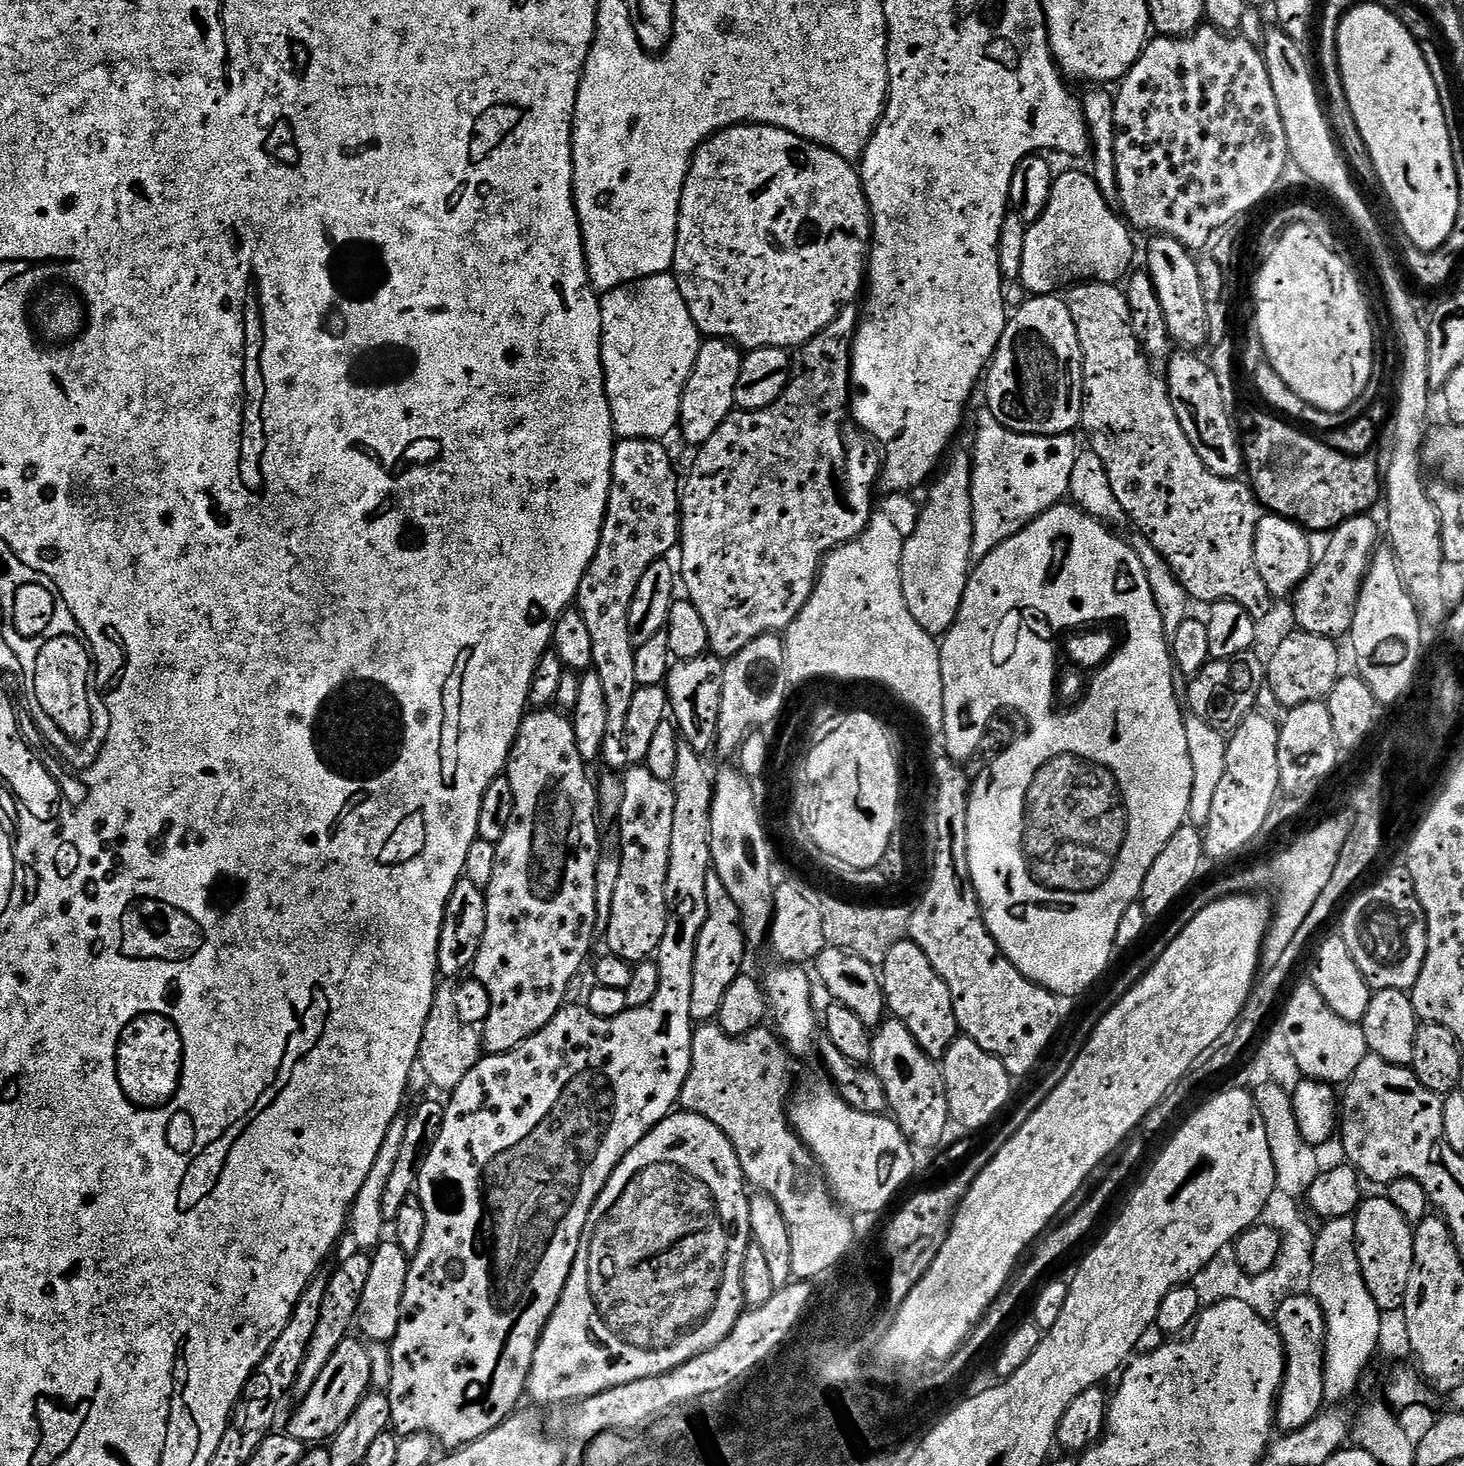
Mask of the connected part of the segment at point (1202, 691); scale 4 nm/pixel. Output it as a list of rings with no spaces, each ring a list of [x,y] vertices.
[[[1249,650],[1235,659],[1213,659],[1203,672],[1189,679],[1188,704],[1192,707],[1191,715],[1223,734],[1236,732],[1245,718],[1257,711],[1256,699],[1266,684],[1265,661],[1259,660],[1254,653],[1255,651]]]

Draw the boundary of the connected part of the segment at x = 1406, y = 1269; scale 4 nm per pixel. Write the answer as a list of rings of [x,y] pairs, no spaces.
[[[1384,1194],[1369,1200],[1367,1197],[1356,1209],[1354,1219],[1358,1266],[1362,1266],[1366,1290],[1370,1290],[1370,1298],[1374,1298],[1381,1313],[1399,1313],[1404,1306],[1406,1286],[1410,1286],[1410,1270],[1414,1266],[1413,1225]]]

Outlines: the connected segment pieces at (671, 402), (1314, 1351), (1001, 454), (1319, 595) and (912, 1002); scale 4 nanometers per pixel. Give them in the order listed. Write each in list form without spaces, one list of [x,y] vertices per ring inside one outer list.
[[[667,271],[603,293],[600,296],[600,313],[604,331],[600,355],[604,363],[604,389],[616,435],[620,440],[663,441],[664,436],[677,431],[682,394],[702,343],[702,334],[696,329],[694,318],[690,318],[686,298],[682,298],[675,276]]]
[[[1311,1294],[1287,1298],[1278,1307],[1274,1327],[1284,1344],[1284,1379],[1276,1397],[1274,1424],[1281,1433],[1287,1434],[1309,1424],[1325,1407],[1324,1335],[1328,1331],[1322,1306]]]
[[[987,410],[976,416],[976,445],[970,448],[972,458],[972,554],[983,558],[993,552],[1002,542],[1021,532],[1032,520],[1036,520],[1046,510],[1061,503],[1069,495],[1071,471],[1074,468],[1078,445],[1075,435],[1035,436],[1018,434]]]
[[[1365,514],[1335,525],[1336,533],[1329,538],[1324,557],[1321,560],[1319,557],[1313,563],[1311,572],[1291,597],[1290,605],[1292,604],[1292,612],[1296,615],[1295,627],[1299,631],[1333,638],[1347,637],[1351,633],[1364,582],[1381,543],[1380,536],[1382,540],[1381,525],[1379,528],[1372,518]]]
[[[911,938],[899,940],[894,950],[886,954],[886,962],[882,966],[882,981],[887,1011],[895,1019],[906,1022],[906,1030],[914,1034],[914,1042],[922,1046],[927,1056],[943,1058],[949,1046],[956,1041],[958,1029],[956,1018],[952,1015],[952,995],[946,982],[934,970],[934,966],[930,966],[930,958],[926,958],[924,951]]]

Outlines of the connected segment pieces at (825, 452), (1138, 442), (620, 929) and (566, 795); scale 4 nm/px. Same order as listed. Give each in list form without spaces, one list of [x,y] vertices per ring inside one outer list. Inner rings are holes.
[[[855,307],[843,308],[813,340],[803,345],[798,356],[798,367],[789,379],[786,390],[770,406],[757,412],[743,410],[733,411],[731,416],[714,430],[714,438],[710,442],[699,445],[696,461],[692,464],[692,473],[682,484],[682,499],[680,502],[680,562],[678,560],[678,576],[682,581],[682,588],[688,592],[687,599],[691,600],[698,614],[702,614],[702,622],[706,622],[709,649],[721,658],[736,656],[744,647],[749,646],[760,635],[768,633],[783,633],[798,618],[802,606],[810,598],[816,585],[816,577],[820,575],[820,566],[824,557],[836,548],[841,548],[846,542],[858,538],[868,529],[872,521],[874,505],[872,505],[872,491],[882,476],[882,456],[874,449],[868,448],[869,437],[857,435],[856,449],[848,452],[848,444],[844,441],[844,423],[850,420],[850,381],[852,379],[852,341],[856,339],[858,327],[858,312]]]
[[[1080,282],[1072,286],[1068,293],[1066,292],[1066,299],[1070,318],[1074,318],[1074,330],[1078,330],[1078,342],[1082,346],[1084,405],[1080,415],[1080,428],[1088,435],[1087,447],[1102,460],[1102,466],[1105,467],[1106,475],[1110,480],[1110,487],[1114,490],[1114,497],[1117,498],[1122,510],[1125,511],[1131,526],[1133,524],[1132,528],[1137,533],[1144,535],[1153,544],[1158,554],[1168,563],[1177,582],[1188,592],[1193,601],[1201,600],[1204,606],[1211,606],[1220,600],[1229,600],[1244,607],[1256,622],[1262,621],[1263,616],[1271,614],[1274,598],[1270,594],[1266,582],[1262,582],[1262,574],[1258,574],[1258,566],[1256,565],[1256,528],[1260,524],[1262,505],[1257,500],[1255,491],[1243,479],[1227,480],[1214,474],[1205,466],[1202,458],[1198,458],[1198,450],[1194,450],[1190,438],[1186,438],[1186,430],[1182,428],[1182,422],[1178,420],[1178,414],[1174,410],[1172,399],[1168,393],[1167,383],[1161,377],[1159,380],[1152,373],[1151,366],[1148,365],[1149,357],[1145,353],[1143,344],[1140,343],[1138,329],[1132,324],[1132,307],[1128,301],[1127,291],[1115,284]]]
[[[632,766],[623,773],[624,797],[620,800],[619,858],[621,874],[614,891],[613,913],[610,915],[607,951],[627,962],[644,962],[655,957],[666,934],[670,901],[666,898],[666,878],[670,866],[670,834],[674,830],[674,790],[669,781],[654,778],[646,766]]]
[[[529,711],[524,720],[520,723],[520,730],[516,735],[516,743],[512,746],[512,754],[508,758],[506,778],[514,790],[514,814],[510,818],[510,826],[506,834],[496,845],[496,865],[494,874],[488,887],[486,895],[486,934],[482,938],[480,953],[474,965],[474,973],[480,979],[482,987],[488,991],[488,996],[492,999],[492,1009],[488,1012],[488,1017],[482,1023],[482,1039],[485,1049],[489,1053],[508,1052],[511,1048],[517,1048],[523,1040],[529,1040],[538,1030],[542,1030],[548,1023],[556,1017],[557,1012],[565,1007],[568,996],[568,987],[572,984],[572,979],[580,972],[580,967],[584,964],[584,959],[588,956],[588,951],[592,948],[592,935],[598,932],[596,926],[596,900],[595,900],[595,876],[601,858],[601,837],[602,832],[596,829],[596,788],[592,785],[592,780],[588,777],[586,761],[576,745],[575,726],[563,711],[554,712]]]

